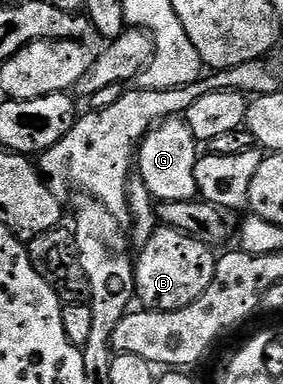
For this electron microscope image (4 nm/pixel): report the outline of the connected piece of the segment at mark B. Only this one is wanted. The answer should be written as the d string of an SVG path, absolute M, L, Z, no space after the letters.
M156 228L135 261L135 296L149 309L175 313L189 307L213 283L217 253L212 246L193 239L180 229Z

